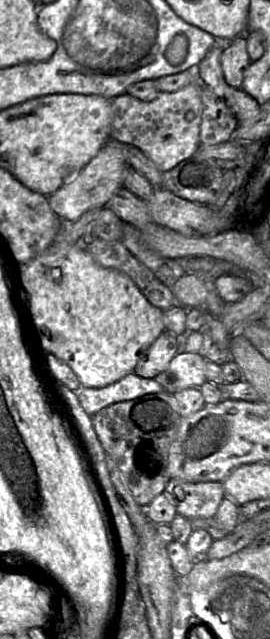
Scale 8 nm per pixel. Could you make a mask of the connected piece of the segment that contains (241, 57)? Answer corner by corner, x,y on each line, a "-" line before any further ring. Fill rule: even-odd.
240,35
229,44
223,45
220,64
226,83
233,88
240,88
244,73
251,63
247,52
246,35

